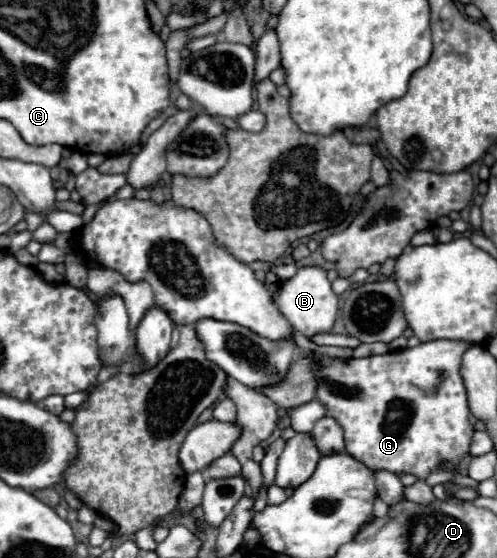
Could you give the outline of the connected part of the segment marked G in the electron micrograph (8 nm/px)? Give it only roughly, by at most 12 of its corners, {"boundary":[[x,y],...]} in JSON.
{"boundary":[[467,342],[315,356],[317,400],[371,472],[459,468]]}

